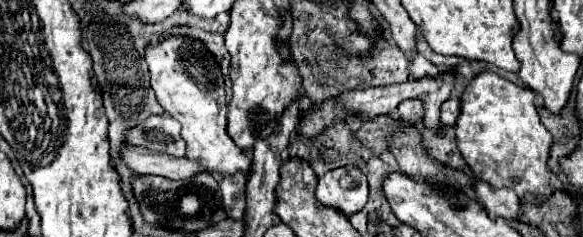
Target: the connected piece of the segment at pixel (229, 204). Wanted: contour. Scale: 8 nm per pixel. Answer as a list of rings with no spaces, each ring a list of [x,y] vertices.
[[[243,174],[227,176],[221,180],[221,192],[223,192],[223,208],[227,212],[227,218],[239,220],[245,212],[245,184],[247,178]]]

